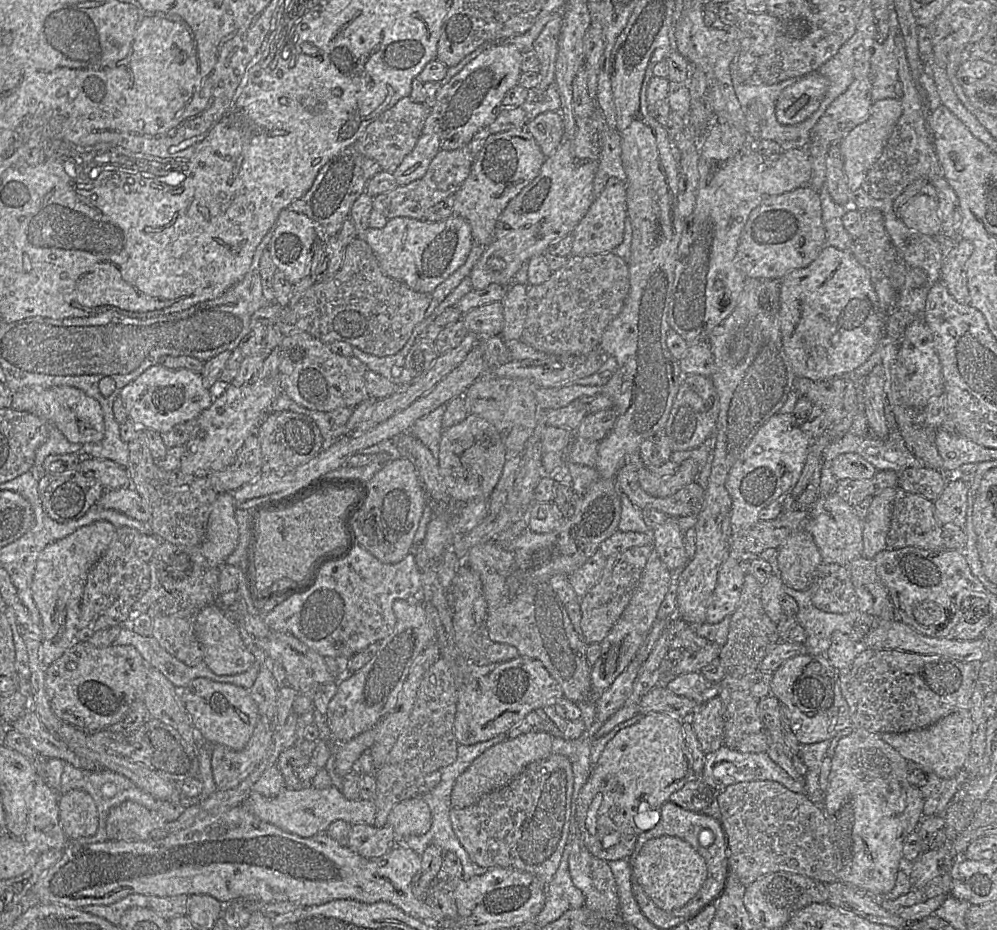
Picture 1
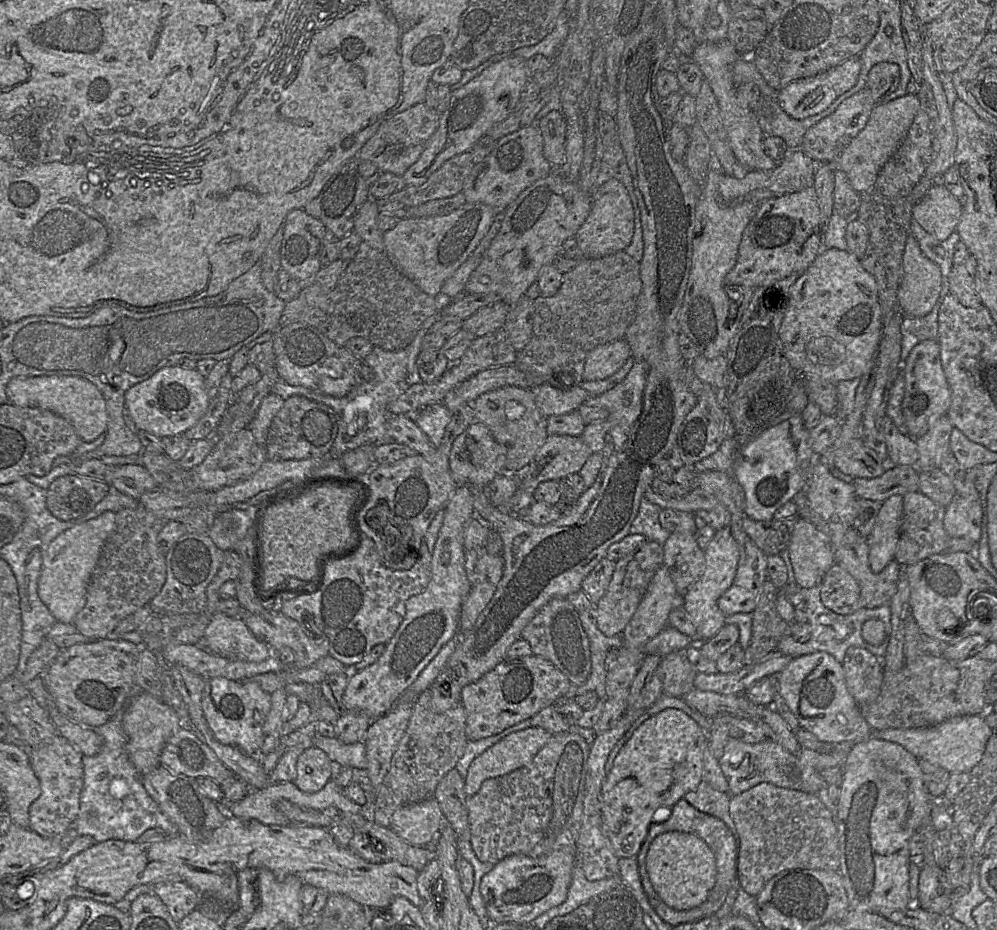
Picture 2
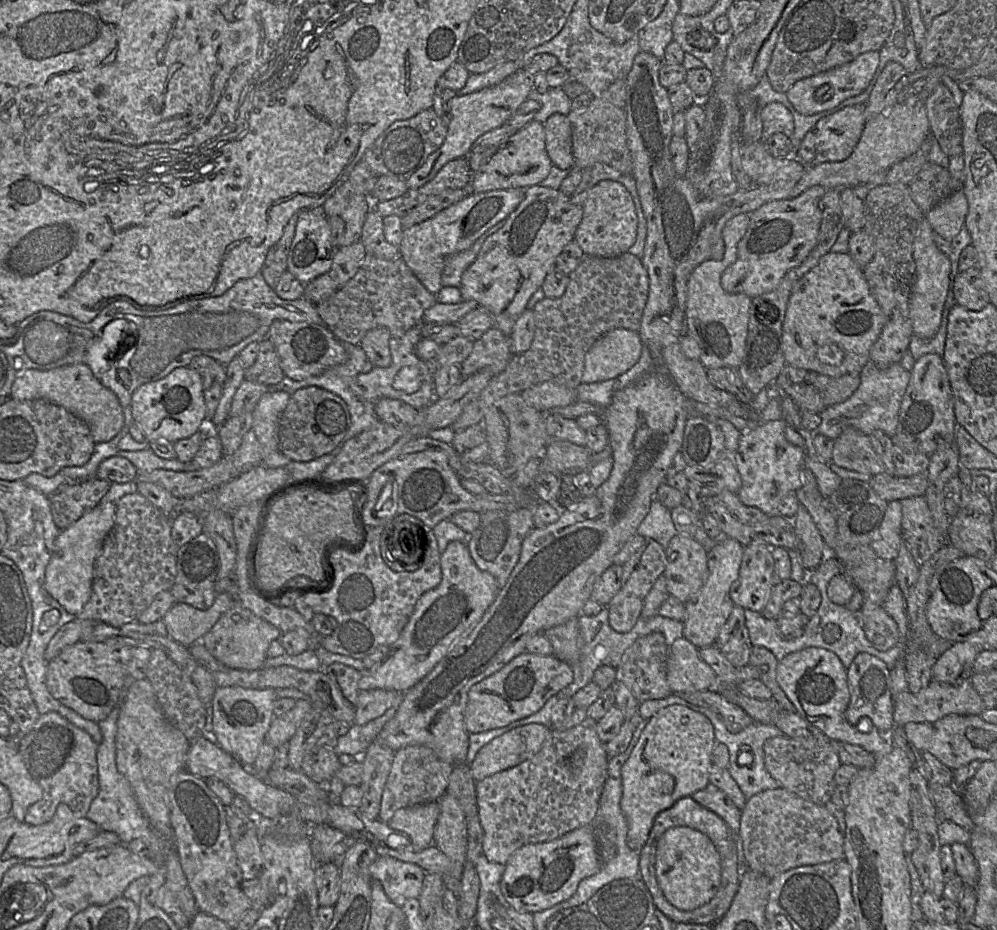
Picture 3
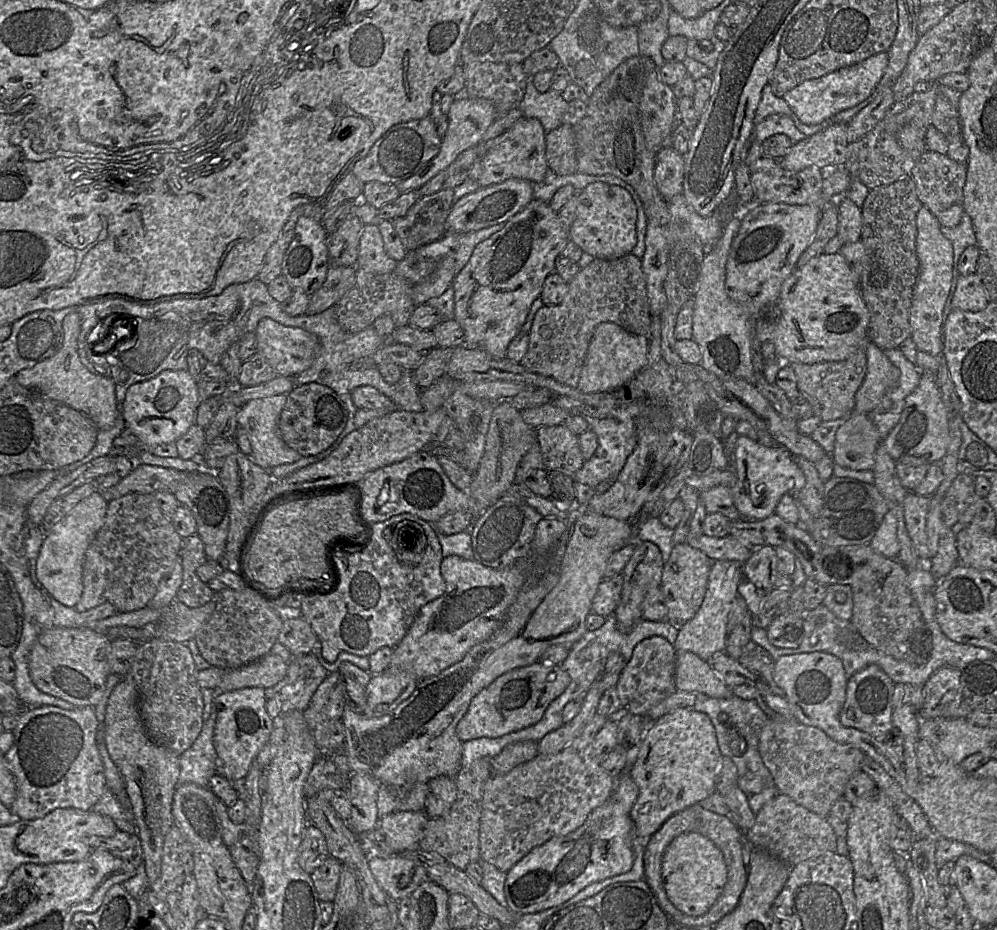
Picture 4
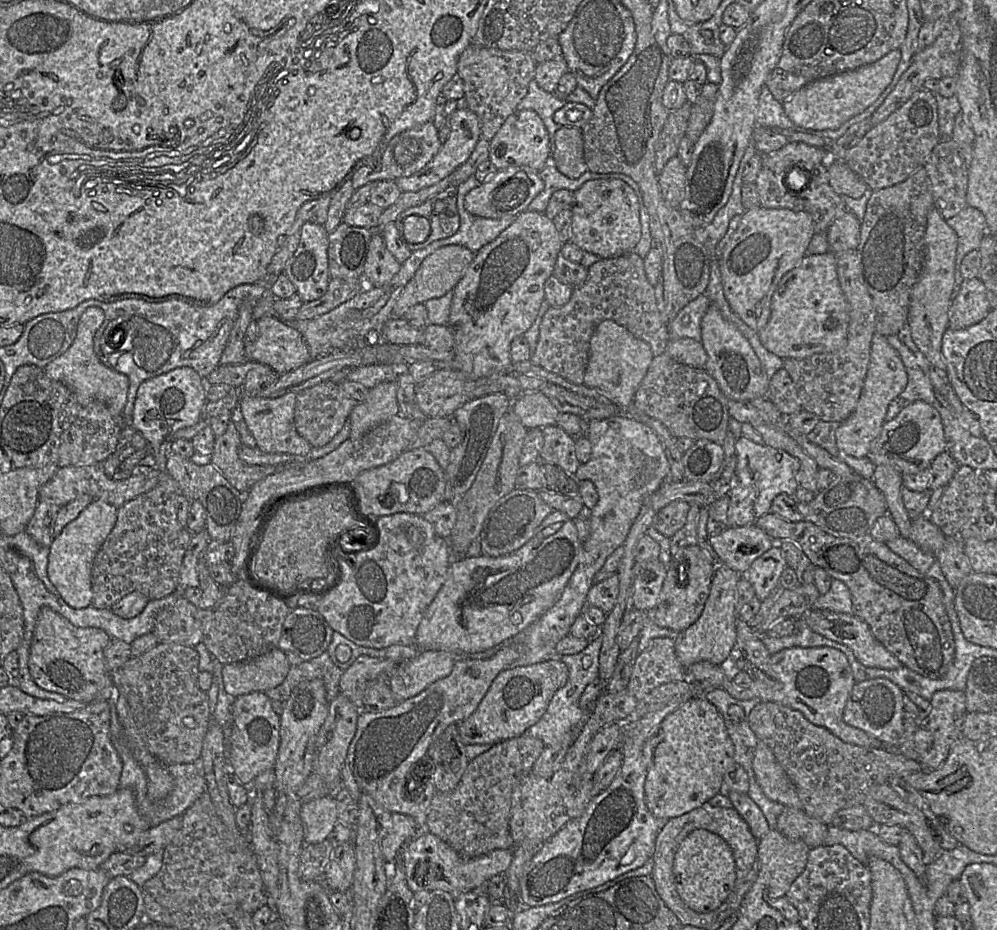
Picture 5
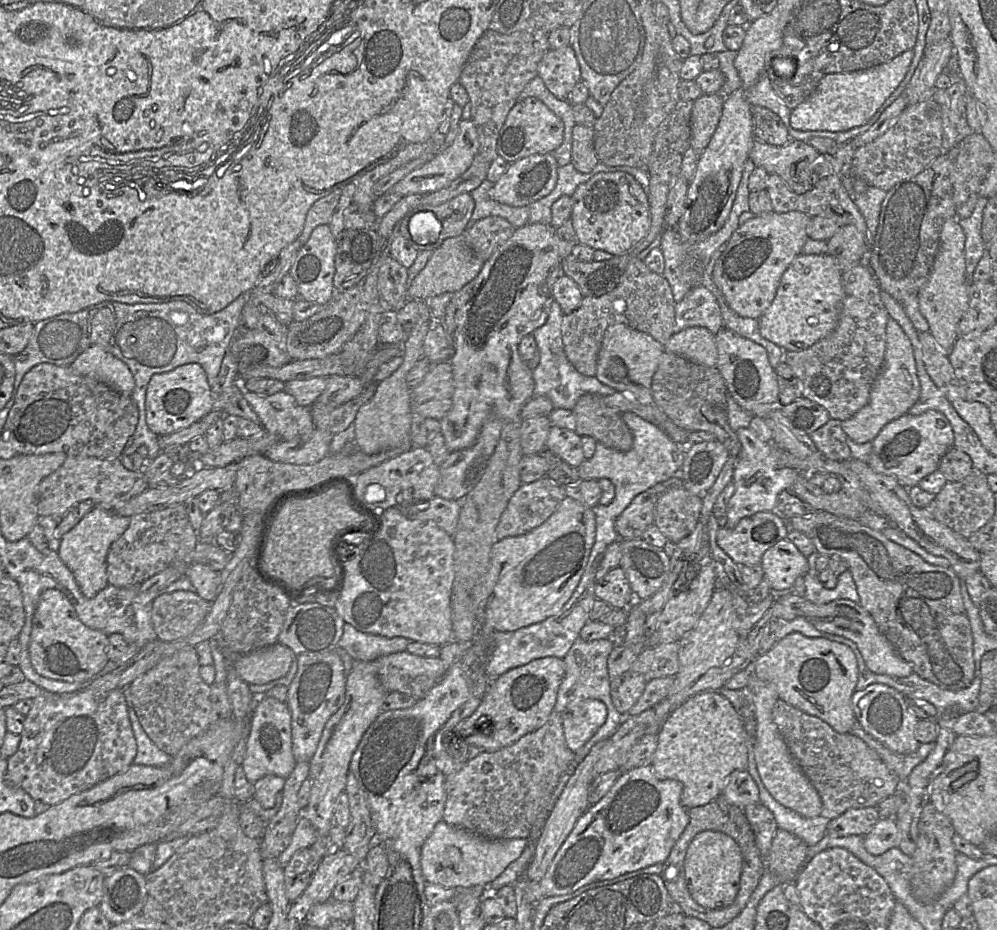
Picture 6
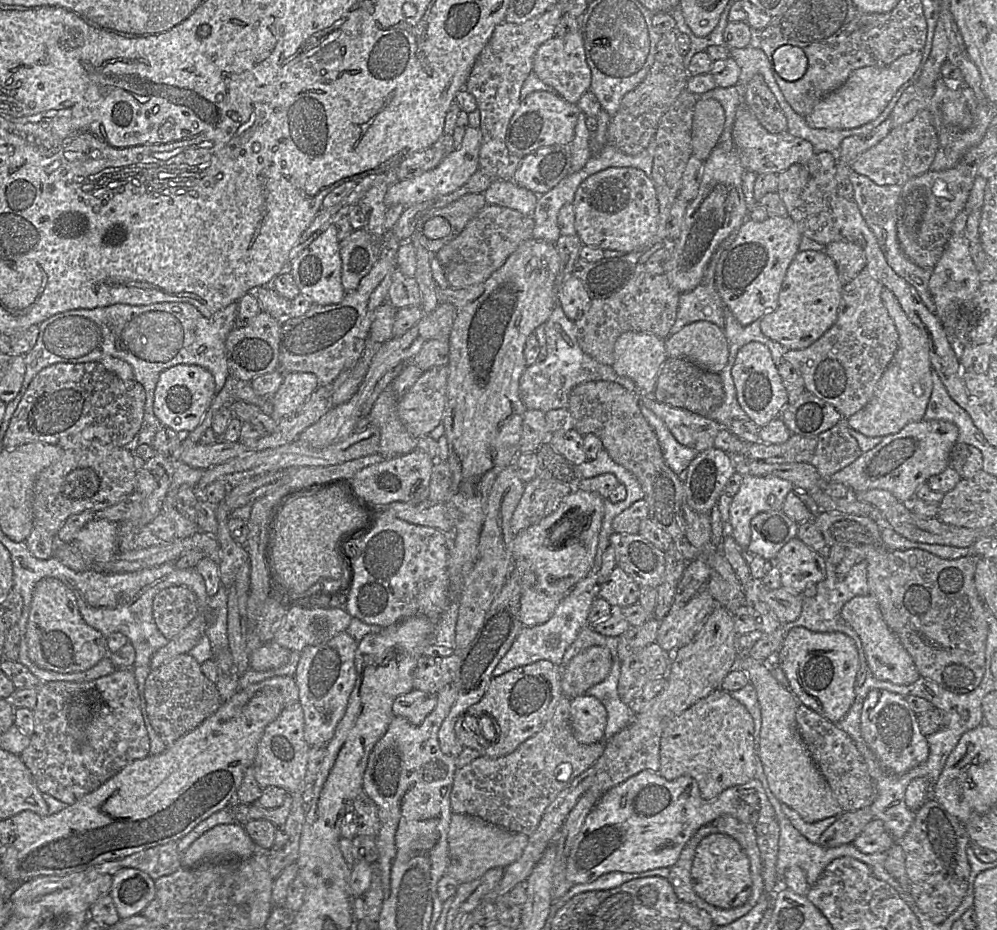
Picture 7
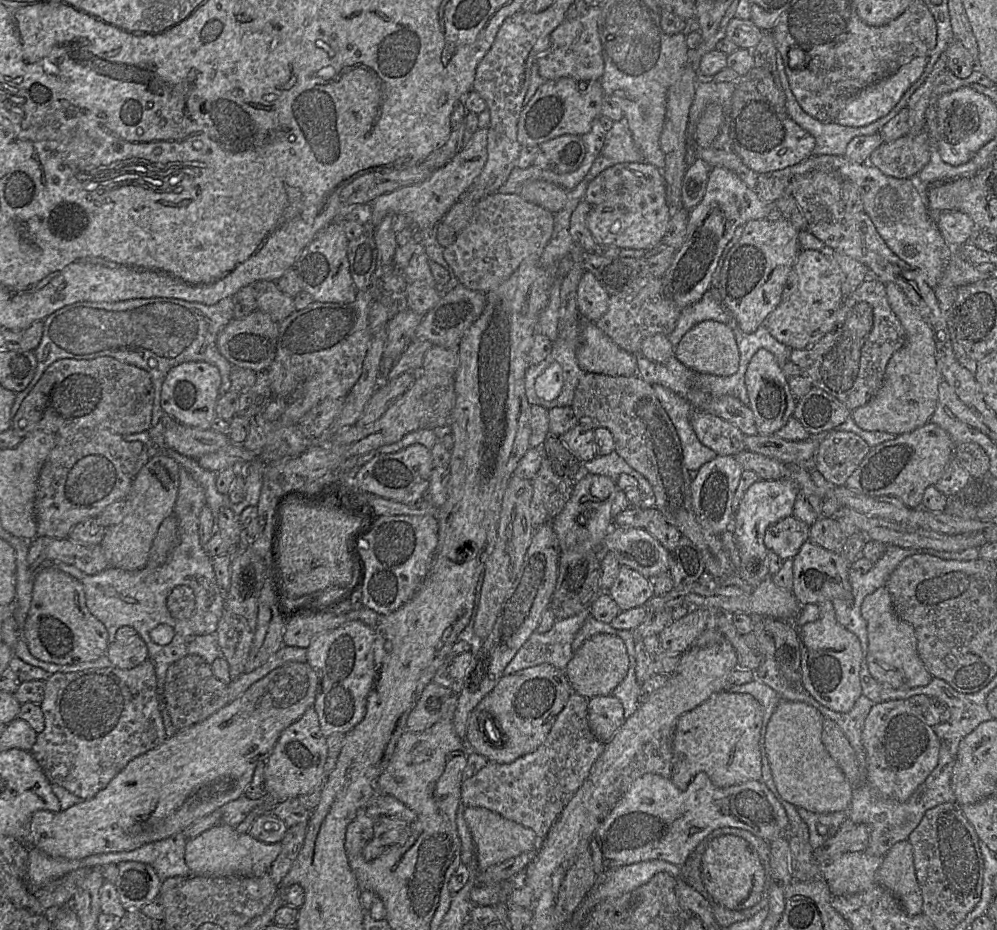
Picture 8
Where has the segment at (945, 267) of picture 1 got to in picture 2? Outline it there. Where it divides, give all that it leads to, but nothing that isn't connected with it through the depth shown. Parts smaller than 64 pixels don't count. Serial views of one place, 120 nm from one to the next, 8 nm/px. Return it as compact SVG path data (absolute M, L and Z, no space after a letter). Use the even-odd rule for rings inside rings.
M970 254L961 264L952 266L948 276L950 293L967 308L981 305L980 297L975 288L976 268L977 261Z

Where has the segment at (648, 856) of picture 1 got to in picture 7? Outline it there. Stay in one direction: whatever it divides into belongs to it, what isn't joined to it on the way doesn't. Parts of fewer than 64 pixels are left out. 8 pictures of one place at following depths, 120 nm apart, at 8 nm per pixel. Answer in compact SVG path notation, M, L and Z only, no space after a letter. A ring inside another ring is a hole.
M722 833L709 834L696 847L691 881L694 891L711 905L722 909L741 906L752 892L749 858L732 837Z

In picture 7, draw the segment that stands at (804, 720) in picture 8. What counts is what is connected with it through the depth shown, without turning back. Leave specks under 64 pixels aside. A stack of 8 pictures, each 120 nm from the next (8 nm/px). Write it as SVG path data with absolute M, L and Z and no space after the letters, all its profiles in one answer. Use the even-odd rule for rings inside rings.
M750 656L742 660L737 657L735 668L747 673L749 682L757 692L761 709L758 755L772 794L781 803L795 810L808 823L840 816L843 811L829 784L812 761L798 732L796 711L800 703L797 697L776 680L767 662L757 661Z

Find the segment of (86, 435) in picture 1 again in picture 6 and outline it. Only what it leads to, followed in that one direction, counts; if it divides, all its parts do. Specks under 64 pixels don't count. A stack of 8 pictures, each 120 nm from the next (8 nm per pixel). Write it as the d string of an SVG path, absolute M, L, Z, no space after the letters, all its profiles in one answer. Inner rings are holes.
M92 345L70 365L71 369L105 383L124 395L132 396L135 381L128 366L99 345Z

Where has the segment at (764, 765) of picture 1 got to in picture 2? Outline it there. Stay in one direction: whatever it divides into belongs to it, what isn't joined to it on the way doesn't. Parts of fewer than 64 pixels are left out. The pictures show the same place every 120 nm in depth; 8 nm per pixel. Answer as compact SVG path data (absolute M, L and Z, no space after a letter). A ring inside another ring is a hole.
M729 736L719 765L729 784L730 796L738 795L760 783L770 783L787 789L795 789L809 794L817 792L827 783L819 772L823 769L842 766L847 754L855 743L840 742L827 753L819 753L811 749L800 748L797 755L786 751L778 743L765 739L756 744L744 743Z

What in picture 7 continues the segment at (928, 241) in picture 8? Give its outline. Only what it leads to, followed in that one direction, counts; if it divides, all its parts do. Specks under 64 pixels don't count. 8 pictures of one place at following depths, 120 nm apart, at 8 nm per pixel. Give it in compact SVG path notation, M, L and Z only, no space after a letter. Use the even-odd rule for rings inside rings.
M851 168L849 179L854 190L854 201L857 203L867 225L875 234L888 264L896 272L896 274L904 278L916 289L928 310L932 313L936 313L936 305L928 288L932 270L921 268L913 263L902 251L897 238L897 205L902 191L902 186L877 185L868 177L858 174Z

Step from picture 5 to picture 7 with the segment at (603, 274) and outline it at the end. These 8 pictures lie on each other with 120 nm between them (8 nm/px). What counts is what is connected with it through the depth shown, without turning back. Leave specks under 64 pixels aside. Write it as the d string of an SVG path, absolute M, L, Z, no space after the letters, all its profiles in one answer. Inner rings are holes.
M638 263L631 279L615 294L603 299L592 299L588 311L574 321L577 343L581 350L600 364L611 366L614 361L614 345L624 332L650 332L666 339L673 326L680 293L672 287L667 276L650 273L644 264Z

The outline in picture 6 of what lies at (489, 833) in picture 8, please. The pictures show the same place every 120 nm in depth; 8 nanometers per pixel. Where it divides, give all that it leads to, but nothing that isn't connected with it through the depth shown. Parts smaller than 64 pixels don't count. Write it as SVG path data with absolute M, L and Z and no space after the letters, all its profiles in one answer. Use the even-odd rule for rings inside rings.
M440 821L421 847L420 863L427 884L439 884L458 890L487 886L507 866L517 860L527 846L527 839L488 840L462 828Z

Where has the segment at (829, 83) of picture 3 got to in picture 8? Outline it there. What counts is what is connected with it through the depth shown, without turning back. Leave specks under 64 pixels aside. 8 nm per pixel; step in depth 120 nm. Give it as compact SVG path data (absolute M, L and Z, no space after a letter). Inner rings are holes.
M916 57L893 75L863 89L844 106L835 122L844 126L862 127L886 116L905 92L922 76L928 61L929 57Z

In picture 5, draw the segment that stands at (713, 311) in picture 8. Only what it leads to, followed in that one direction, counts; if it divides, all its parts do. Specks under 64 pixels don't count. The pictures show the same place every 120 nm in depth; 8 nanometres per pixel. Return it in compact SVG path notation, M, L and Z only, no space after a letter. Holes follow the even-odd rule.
M703 293L685 305L669 325L670 340L689 337L701 340L701 320L712 304Z

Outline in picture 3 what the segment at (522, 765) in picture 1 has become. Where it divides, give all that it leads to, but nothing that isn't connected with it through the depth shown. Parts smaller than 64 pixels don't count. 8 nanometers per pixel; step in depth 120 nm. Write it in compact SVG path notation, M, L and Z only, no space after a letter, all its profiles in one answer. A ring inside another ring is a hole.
M534 723L514 728L491 740L480 749L469 766L472 778L477 783L528 760L540 750L550 730Z

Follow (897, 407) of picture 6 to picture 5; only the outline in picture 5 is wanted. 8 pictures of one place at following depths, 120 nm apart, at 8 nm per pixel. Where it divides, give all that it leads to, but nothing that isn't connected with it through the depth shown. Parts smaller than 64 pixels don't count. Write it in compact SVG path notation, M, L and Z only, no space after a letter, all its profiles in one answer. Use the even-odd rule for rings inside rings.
M875 332L871 342L869 366L857 405L835 431L840 453L855 458L870 456L872 443L886 422L888 406L905 389L907 382L907 372L898 351L888 342L887 337Z

